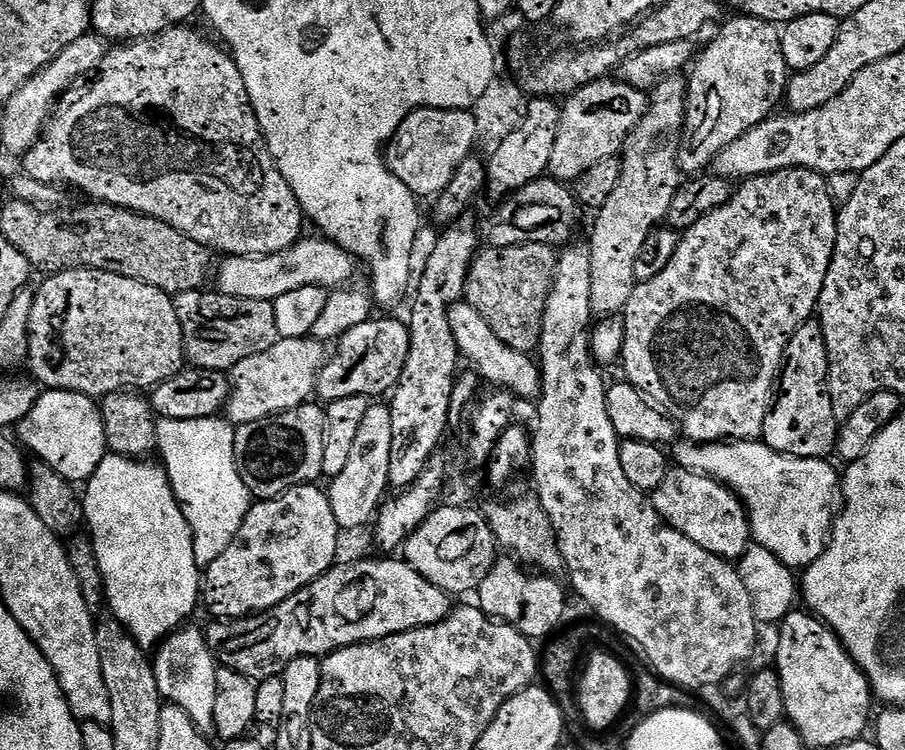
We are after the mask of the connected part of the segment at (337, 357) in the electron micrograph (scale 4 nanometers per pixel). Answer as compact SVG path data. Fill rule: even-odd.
M373 318L362 322L362 326L354 326L354 330L335 341L334 348L336 353L325 359L318 374L315 395L321 396L319 399L324 402L355 396L384 398L400 383L406 358L410 354L410 334L403 319Z

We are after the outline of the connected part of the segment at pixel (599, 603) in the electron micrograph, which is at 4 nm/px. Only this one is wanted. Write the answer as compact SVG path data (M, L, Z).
M573 243L565 247L559 253L556 262L556 281L552 284L550 298L546 302L546 314L542 322L542 334L540 335L540 346L538 349L538 363L542 369L542 391L538 397L540 409L537 410L536 432L531 433L532 437L532 463L530 465L530 476L536 479L534 495L540 499L540 504L546 510L550 522L556 531L558 546L562 550L562 558L566 569L566 576L572 579L576 592L609 624L617 628L624 636L629 636L638 647L644 651L646 659L652 663L651 671L659 679L676 685L677 688L693 690L692 688L708 688L711 684L723 685L729 676L737 671L739 664L744 664L752 656L756 648L756 628L758 621L756 611L750 602L750 594L746 594L746 586L740 577L740 569L731 560L724 560L718 554L710 554L710 550L702 550L698 542L686 538L678 530L674 530L668 523L656 513L651 499L645 493L638 491L626 478L622 471L622 462L618 458L620 449L620 437L616 435L614 425L610 422L610 414L606 412L606 380L600 377L601 369L594 363L592 356L592 327L594 324L594 313L590 306L590 258L592 257L591 247L587 243Z

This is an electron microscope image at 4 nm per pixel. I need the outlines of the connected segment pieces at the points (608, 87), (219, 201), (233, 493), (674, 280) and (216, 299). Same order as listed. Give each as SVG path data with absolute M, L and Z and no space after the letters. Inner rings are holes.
M619 78L595 80L567 97L562 104L558 142L554 142L554 154L550 154L551 179L575 182L590 166L602 162L602 158L619 157L628 135L644 117L649 99L648 92L639 92Z
M192 26L167 28L157 36L146 36L143 40L134 40L123 46L113 47L95 77L96 85L85 96L78 97L60 117L57 115L45 127L35 146L29 152L23 153L23 175L34 178L38 182L57 186L69 184L72 188L81 188L88 195L85 197L93 201L113 204L119 208L128 208L132 212L141 212L144 216L158 218L174 226L174 230L186 234L203 248L215 250L217 253L220 251L220 254L265 256L284 252L301 239L303 232L300 231L303 230L304 224L306 225L304 210L300 207L294 190L290 190L286 178L282 178L268 149L268 143L264 141L264 135L258 126L258 118L252 109L250 94L246 94L246 82L242 82L242 74L235 60L219 43L211 44L210 41L204 40L202 33L188 27Z
M160 418L156 421L156 446L168 480L176 494L176 501L184 511L186 522L194 538L194 558L197 564L207 566L234 542L234 534L242 526L250 507L250 493L242 482L236 465L236 428L227 419L209 418L207 420L169 420Z
M805 168L778 170L765 176L751 176L733 191L730 202L726 206L718 206L718 210L710 210L706 218L698 218L694 226L690 226L679 237L672 257L664 264L664 269L649 280L641 279L636 289L630 294L630 302L626 302L622 319L624 322L624 347L622 363L627 379L635 388L643 390L649 397L657 401L669 396L682 407L676 416L684 423L684 432L692 442L723 442L725 440L760 440L764 435L766 414L772 408L774 385L782 371L785 361L784 351L790 338L807 320L813 319L820 303L822 286L826 282L826 274L830 270L830 262L836 245L838 226L836 217L838 204L834 199L833 189L829 181L819 172L811 172Z
M201 290L183 292L174 297L176 313L184 330L184 349L189 361L195 367L227 373L238 362L251 358L253 354L262 354L262 350L270 350L279 340L278 321L274 319L274 306L271 300L251 300L250 298L230 298L219 290Z

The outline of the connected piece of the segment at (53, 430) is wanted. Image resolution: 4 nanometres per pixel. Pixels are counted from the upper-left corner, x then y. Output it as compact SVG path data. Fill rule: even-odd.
M57 388L41 391L38 402L34 402L34 410L30 410L30 414L26 414L18 421L19 428L19 443L29 453L32 451L39 463L49 464L55 472L62 474L62 478L73 482L86 482L90 479L94 470L98 470L98 466L110 452L101 405L93 397L86 394L67 392Z

